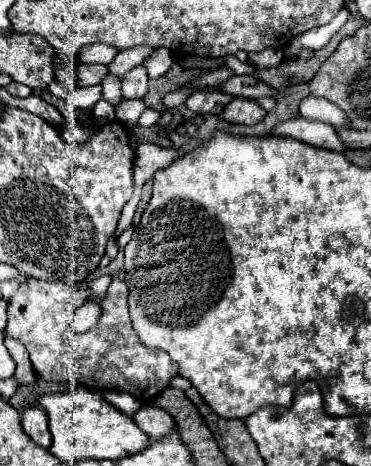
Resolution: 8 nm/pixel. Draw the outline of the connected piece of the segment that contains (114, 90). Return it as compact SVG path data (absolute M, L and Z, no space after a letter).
M108 74L101 82L103 86L102 96L112 105L116 105L124 99L121 91L121 83L122 79L114 77L111 74Z

